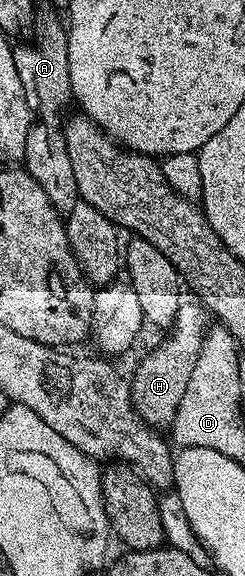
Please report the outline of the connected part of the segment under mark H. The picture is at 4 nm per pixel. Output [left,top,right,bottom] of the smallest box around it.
[129,295,207,430]

